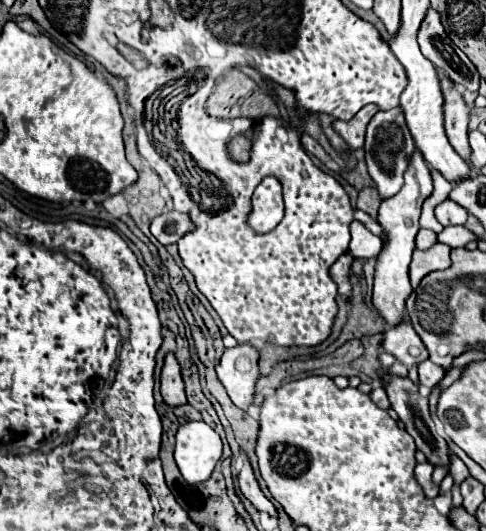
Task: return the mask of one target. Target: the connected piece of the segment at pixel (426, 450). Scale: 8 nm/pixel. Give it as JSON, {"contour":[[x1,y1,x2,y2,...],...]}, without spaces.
{"contour":[[385,370,383,372,383,378,389,382,385,386,387,390,387,396,389,396,389,402,391,402,391,408,397,412,397,416,403,420,405,424,405,430,413,436,415,444,417,444,417,450,421,450,425,456,427,456,427,462,433,462,433,466,449,466,449,446,445,442,445,438,437,432,437,426,435,426,435,420,429,412,429,402,427,398,419,396,419,388,409,380,409,378,399,378,399,376,389,376]]}

